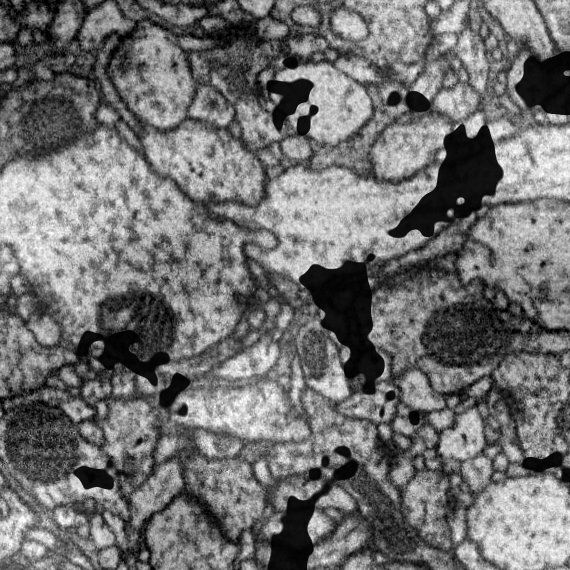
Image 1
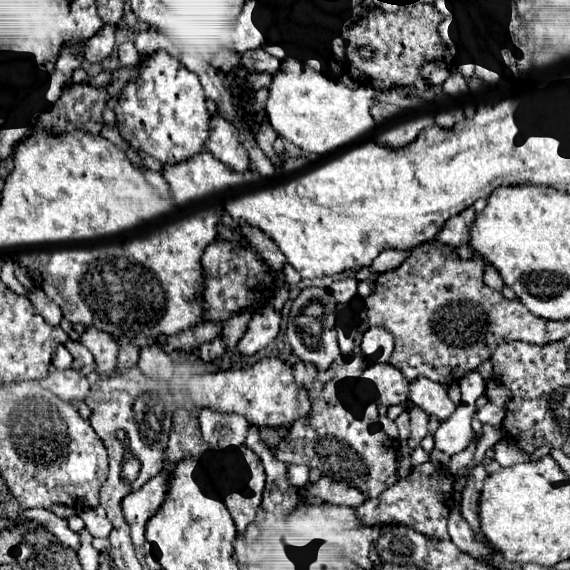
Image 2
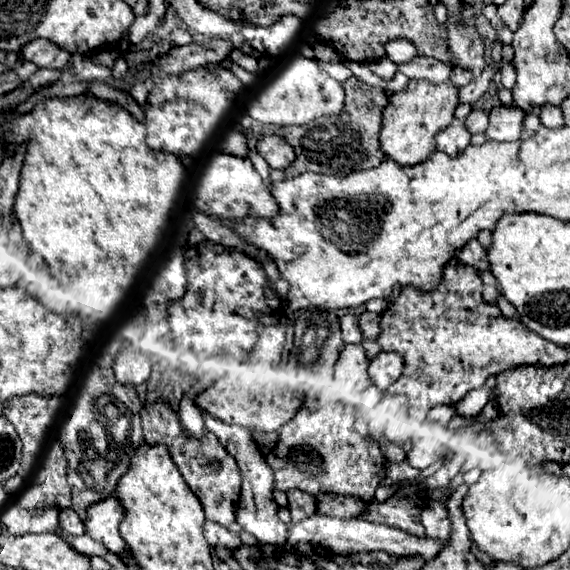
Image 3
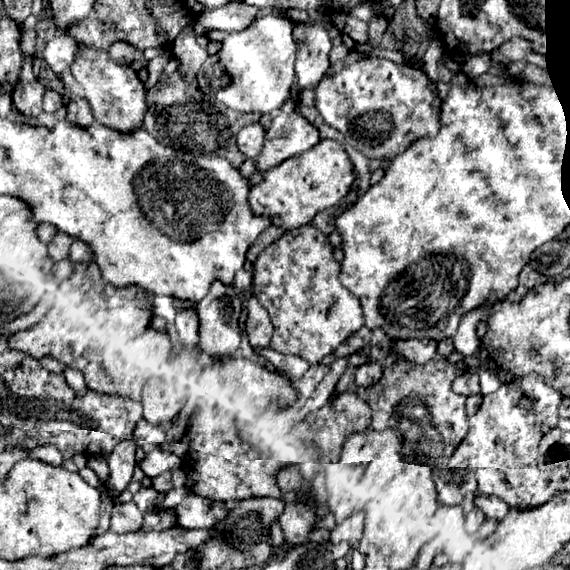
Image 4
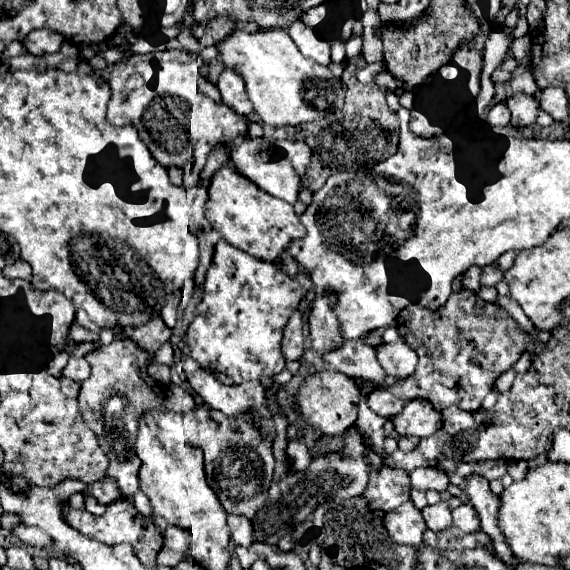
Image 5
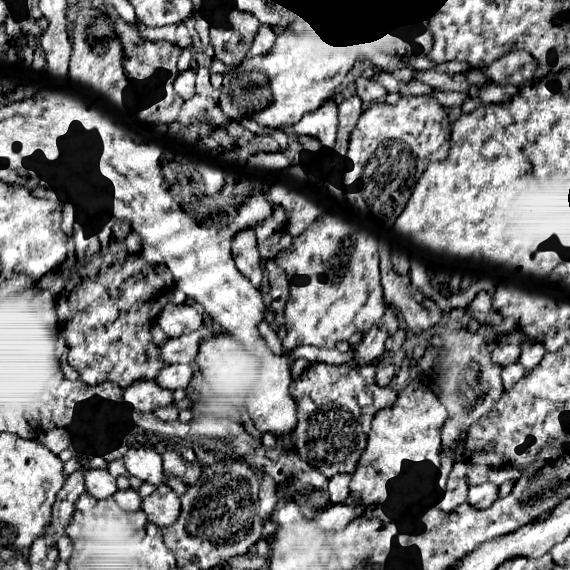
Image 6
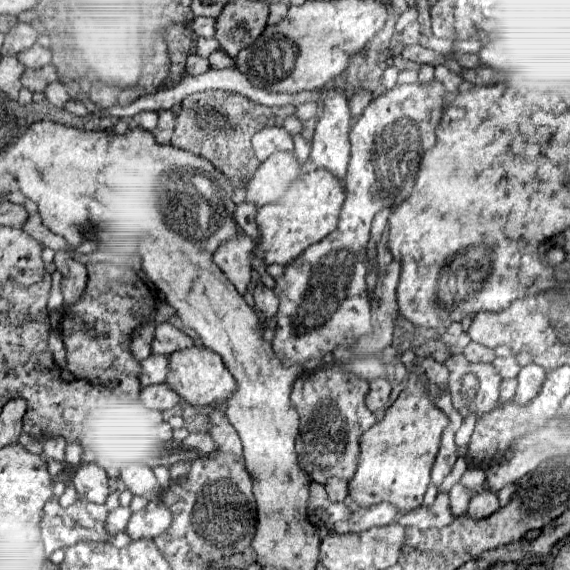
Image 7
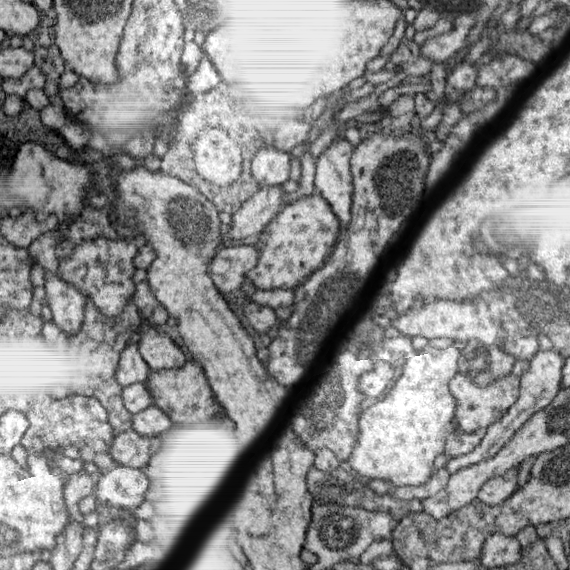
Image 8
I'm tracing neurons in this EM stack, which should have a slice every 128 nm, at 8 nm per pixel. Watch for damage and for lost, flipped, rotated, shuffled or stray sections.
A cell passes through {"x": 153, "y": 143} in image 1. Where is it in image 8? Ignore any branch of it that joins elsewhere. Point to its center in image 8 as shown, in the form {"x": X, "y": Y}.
{"x": 295, "y": 244}

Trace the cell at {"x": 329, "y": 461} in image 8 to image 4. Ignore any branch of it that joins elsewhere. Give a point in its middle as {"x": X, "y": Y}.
{"x": 351, "y": 531}

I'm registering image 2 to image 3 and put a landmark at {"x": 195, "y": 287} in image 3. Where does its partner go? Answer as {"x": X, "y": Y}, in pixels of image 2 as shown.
{"x": 210, "y": 262}

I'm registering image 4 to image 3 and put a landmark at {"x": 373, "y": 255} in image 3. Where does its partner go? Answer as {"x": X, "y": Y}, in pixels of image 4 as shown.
{"x": 170, "y": 237}

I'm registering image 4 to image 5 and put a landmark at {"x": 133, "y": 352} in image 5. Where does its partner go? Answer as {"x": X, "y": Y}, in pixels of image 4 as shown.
{"x": 413, "y": 362}

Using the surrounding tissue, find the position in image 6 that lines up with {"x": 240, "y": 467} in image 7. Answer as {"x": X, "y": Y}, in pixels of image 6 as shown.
{"x": 244, "y": 456}

